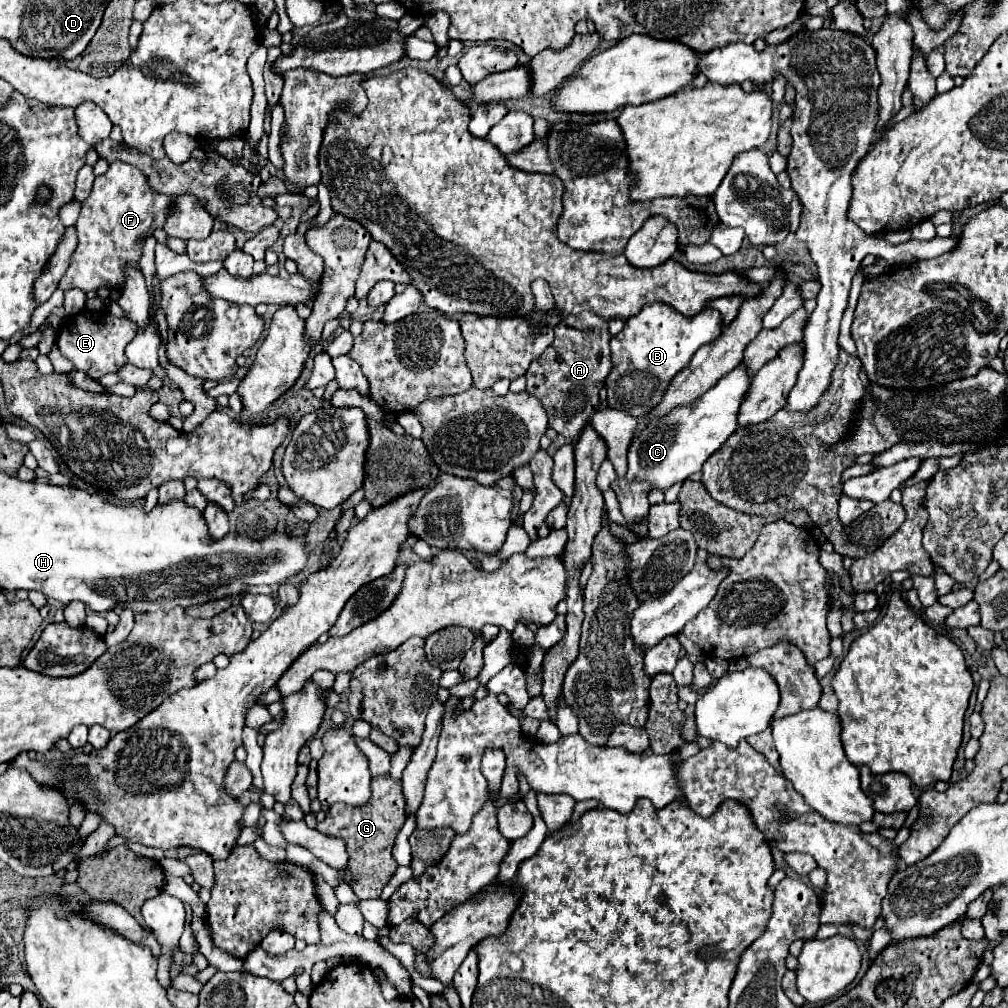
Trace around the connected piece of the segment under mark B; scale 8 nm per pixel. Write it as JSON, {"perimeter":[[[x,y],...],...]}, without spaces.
{"perimeter":[[[647,304],[637,316],[629,318],[625,328],[611,340],[613,370],[605,380],[609,408],[645,418],[661,402],[673,376],[687,368],[693,354],[707,342],[713,342],[721,332],[723,320],[713,308],[705,308],[697,316],[687,318],[667,304]]]}

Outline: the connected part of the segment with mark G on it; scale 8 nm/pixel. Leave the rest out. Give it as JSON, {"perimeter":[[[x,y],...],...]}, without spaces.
{"perimeter":[[[383,774],[373,778],[373,794],[371,800],[359,808],[349,806],[349,804],[333,804],[329,812],[325,814],[325,820],[317,824],[317,830],[343,838],[347,842],[347,848],[351,852],[351,872],[355,874],[355,884],[353,892],[359,896],[359,900],[367,898],[379,898],[383,886],[391,880],[391,876],[397,870],[397,862],[391,854],[395,838],[407,820],[405,816],[405,796],[403,796],[403,786],[401,780],[395,780],[391,774]]]}

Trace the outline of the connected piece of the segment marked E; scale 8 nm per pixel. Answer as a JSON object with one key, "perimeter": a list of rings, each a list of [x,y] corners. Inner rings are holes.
{"perimeter":[[[81,312],[79,316],[69,320],[67,332],[61,334],[57,346],[61,354],[77,366],[77,370],[83,370],[93,380],[99,380],[109,372],[119,372],[127,364],[125,346],[135,338],[135,330],[137,326],[133,322],[127,322],[127,318],[113,318],[101,312]]]}

